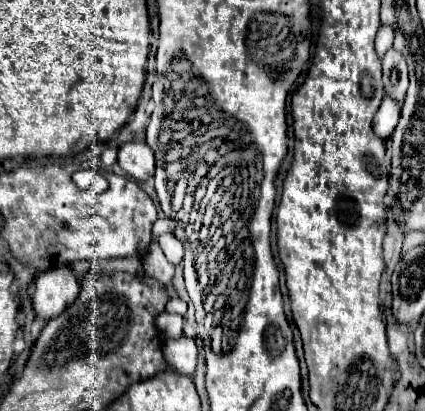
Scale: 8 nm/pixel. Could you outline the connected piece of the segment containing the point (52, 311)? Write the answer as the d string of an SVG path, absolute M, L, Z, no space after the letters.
M69 265L41 271L33 281L33 309L47 321L57 317L79 295L79 279Z

